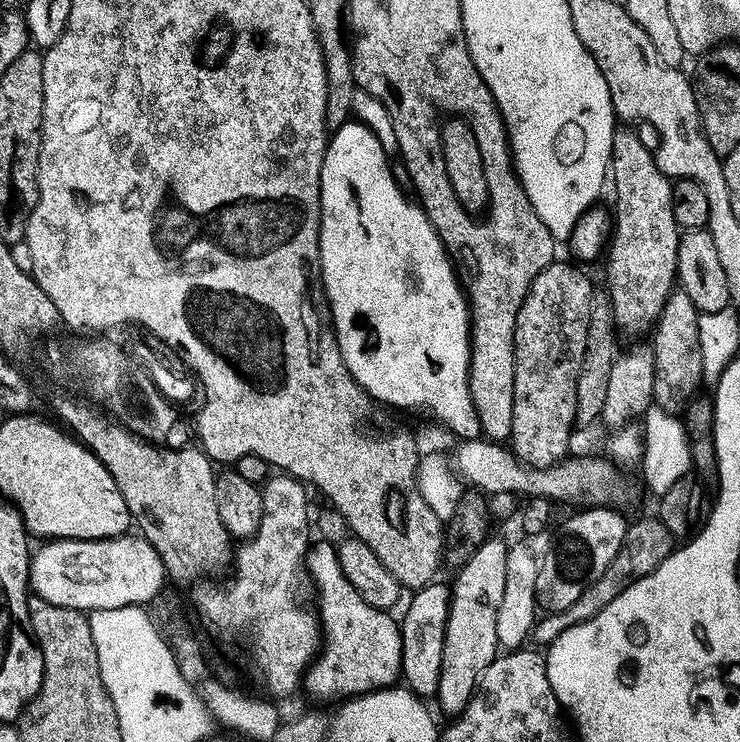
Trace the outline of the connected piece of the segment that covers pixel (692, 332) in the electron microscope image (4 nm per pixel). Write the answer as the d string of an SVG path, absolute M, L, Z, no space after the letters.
M674 290L668 295L666 306L662 306L662 314L656 319L651 333L650 347L654 358L652 398L657 405L667 410L682 407L702 387L702 349L698 340L700 315L686 293Z

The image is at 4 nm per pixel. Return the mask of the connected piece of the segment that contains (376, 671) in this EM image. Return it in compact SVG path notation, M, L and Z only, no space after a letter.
M317 539L315 543L309 547L306 557L306 571L310 577L311 583L314 585L314 592L320 595L320 608L318 604L318 615L320 618L320 627L322 629L322 647L315 660L308 665L307 672L304 673L303 691L309 692L316 700L332 700L335 696L344 696L340 698L355 698L363 696L366 692L378 692L386 688L393 687L401 679L402 673L402 638L400 637L400 625L394 619L391 620L389 613L383 608L375 608L370 606L370 602L366 602L366 598L362 598L362 594L358 594L358 590L354 590L354 586L350 586L350 582L346 582L346 574L342 574L342 566L338 566L338 554L336 553L335 544L327 544L325 540Z

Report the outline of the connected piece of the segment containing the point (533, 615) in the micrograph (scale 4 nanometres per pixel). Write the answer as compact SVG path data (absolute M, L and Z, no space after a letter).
M551 531L521 535L520 540L508 544L506 558L506 586L502 593L502 603L498 605L498 642L504 650L520 650L529 643L532 627L538 619L536 602L536 587L538 586L538 570L544 555L549 552L554 543Z

